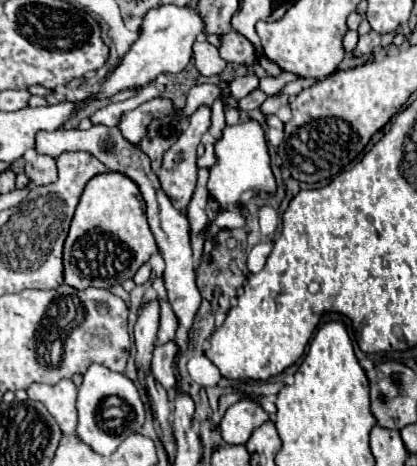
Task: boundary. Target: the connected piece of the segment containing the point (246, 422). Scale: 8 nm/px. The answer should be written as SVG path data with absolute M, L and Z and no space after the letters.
M240 399L226 409L226 415L220 421L220 435L228 445L246 443L254 429L268 421L268 413L262 413L252 401Z

